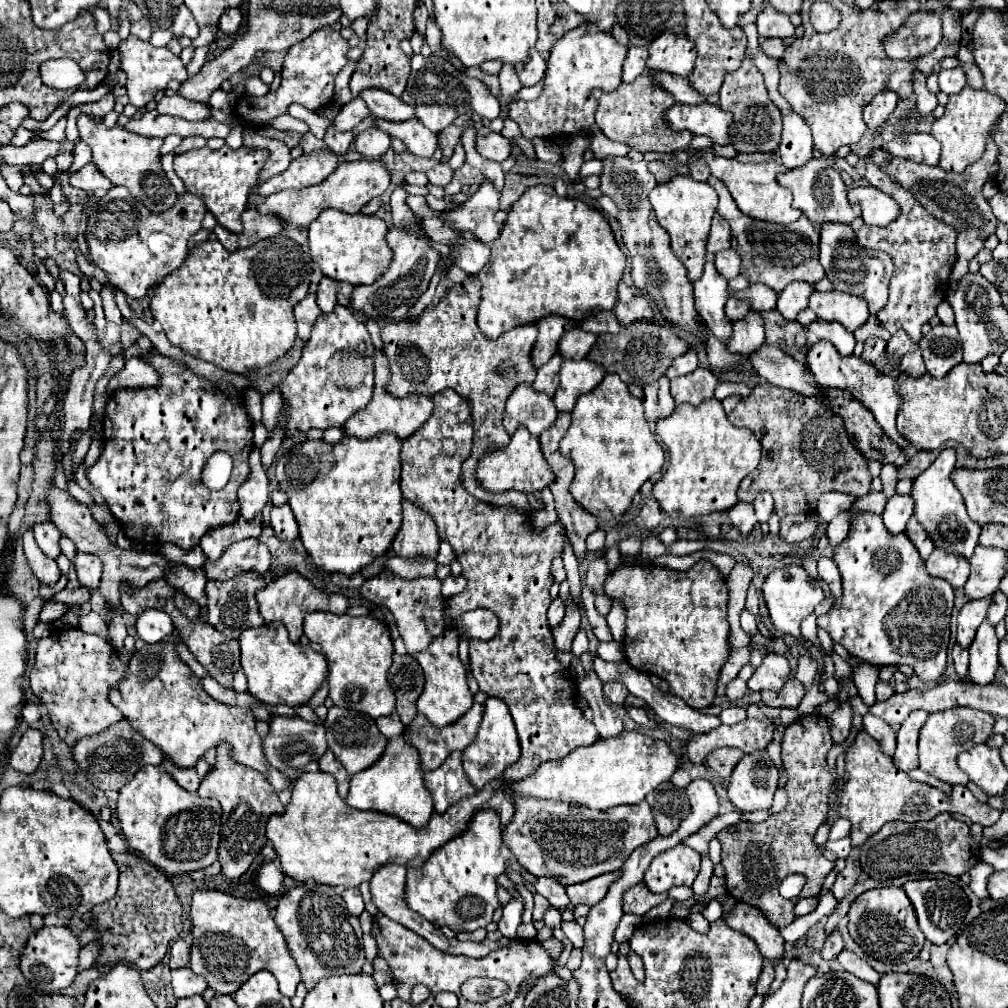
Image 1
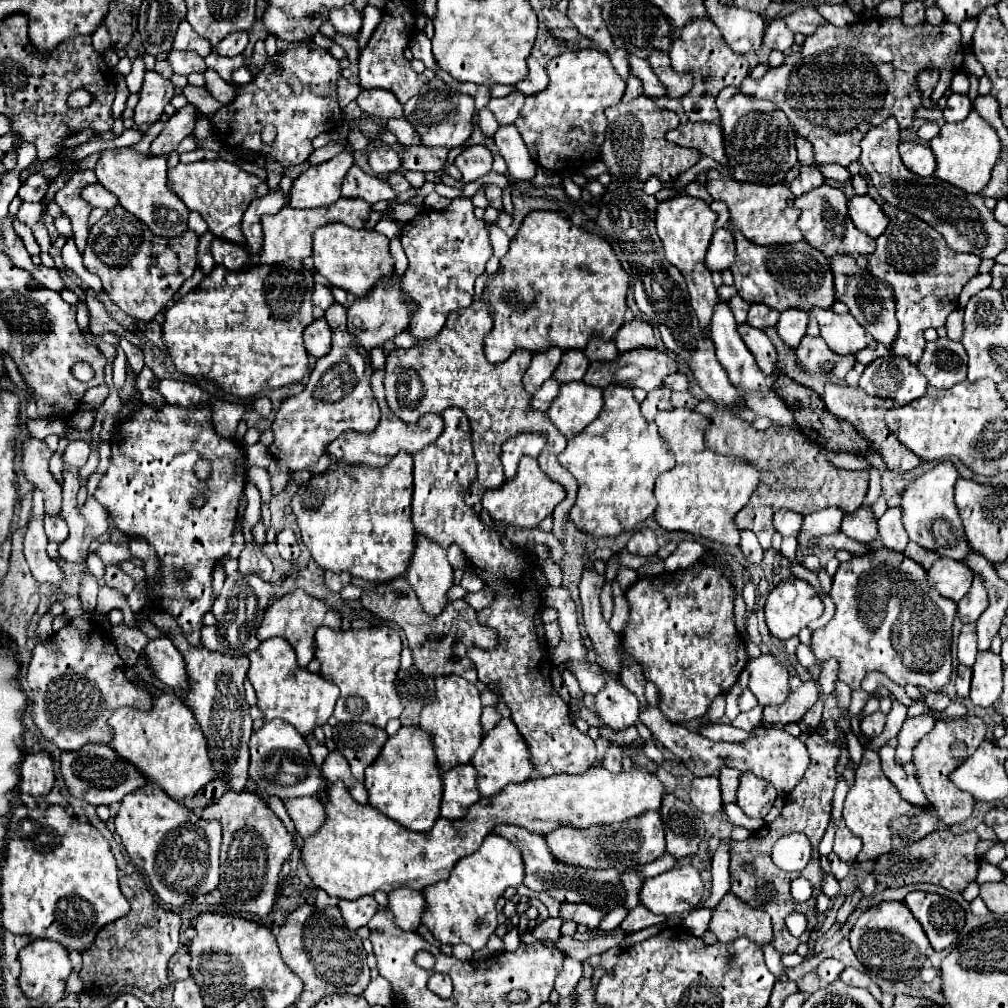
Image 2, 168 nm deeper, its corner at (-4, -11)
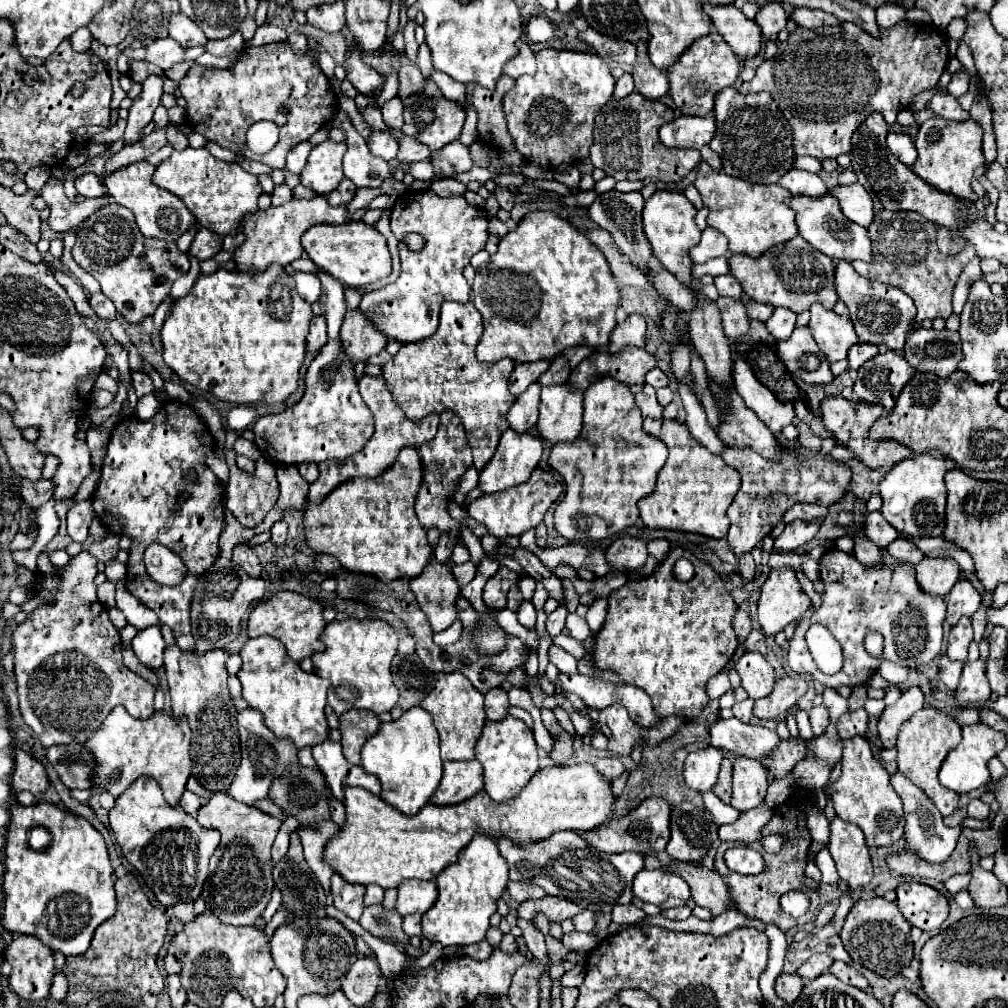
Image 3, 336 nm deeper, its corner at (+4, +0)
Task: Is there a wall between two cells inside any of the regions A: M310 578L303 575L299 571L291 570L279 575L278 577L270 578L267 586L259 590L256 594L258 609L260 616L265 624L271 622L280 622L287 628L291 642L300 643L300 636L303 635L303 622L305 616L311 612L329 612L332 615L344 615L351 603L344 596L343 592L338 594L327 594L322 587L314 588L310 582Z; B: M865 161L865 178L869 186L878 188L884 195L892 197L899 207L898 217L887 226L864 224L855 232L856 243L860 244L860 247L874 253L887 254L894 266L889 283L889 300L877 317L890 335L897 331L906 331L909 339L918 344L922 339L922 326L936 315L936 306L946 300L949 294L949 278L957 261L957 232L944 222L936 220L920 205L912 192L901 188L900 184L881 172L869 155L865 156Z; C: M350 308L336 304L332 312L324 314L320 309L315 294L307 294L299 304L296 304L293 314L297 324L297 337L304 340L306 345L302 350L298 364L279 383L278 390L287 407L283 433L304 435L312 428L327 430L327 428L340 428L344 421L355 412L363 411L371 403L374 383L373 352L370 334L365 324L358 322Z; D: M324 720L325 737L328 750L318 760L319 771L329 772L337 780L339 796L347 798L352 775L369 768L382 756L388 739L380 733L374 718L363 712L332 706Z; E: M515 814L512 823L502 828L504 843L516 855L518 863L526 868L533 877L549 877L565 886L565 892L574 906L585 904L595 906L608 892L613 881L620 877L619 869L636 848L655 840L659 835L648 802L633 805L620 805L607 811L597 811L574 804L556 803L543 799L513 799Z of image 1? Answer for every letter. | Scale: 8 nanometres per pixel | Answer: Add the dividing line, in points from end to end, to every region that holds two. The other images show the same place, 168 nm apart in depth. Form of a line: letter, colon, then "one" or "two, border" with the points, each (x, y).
A: one
B: one
C: two, border (323, 313), (315, 320), (310, 330), (309, 338), (305, 341)
D: two, border (329, 748), (339, 762), (350, 776)
E: two, border (618, 871), (614, 870), (596, 875), (578, 883), (568, 884), (565, 887)

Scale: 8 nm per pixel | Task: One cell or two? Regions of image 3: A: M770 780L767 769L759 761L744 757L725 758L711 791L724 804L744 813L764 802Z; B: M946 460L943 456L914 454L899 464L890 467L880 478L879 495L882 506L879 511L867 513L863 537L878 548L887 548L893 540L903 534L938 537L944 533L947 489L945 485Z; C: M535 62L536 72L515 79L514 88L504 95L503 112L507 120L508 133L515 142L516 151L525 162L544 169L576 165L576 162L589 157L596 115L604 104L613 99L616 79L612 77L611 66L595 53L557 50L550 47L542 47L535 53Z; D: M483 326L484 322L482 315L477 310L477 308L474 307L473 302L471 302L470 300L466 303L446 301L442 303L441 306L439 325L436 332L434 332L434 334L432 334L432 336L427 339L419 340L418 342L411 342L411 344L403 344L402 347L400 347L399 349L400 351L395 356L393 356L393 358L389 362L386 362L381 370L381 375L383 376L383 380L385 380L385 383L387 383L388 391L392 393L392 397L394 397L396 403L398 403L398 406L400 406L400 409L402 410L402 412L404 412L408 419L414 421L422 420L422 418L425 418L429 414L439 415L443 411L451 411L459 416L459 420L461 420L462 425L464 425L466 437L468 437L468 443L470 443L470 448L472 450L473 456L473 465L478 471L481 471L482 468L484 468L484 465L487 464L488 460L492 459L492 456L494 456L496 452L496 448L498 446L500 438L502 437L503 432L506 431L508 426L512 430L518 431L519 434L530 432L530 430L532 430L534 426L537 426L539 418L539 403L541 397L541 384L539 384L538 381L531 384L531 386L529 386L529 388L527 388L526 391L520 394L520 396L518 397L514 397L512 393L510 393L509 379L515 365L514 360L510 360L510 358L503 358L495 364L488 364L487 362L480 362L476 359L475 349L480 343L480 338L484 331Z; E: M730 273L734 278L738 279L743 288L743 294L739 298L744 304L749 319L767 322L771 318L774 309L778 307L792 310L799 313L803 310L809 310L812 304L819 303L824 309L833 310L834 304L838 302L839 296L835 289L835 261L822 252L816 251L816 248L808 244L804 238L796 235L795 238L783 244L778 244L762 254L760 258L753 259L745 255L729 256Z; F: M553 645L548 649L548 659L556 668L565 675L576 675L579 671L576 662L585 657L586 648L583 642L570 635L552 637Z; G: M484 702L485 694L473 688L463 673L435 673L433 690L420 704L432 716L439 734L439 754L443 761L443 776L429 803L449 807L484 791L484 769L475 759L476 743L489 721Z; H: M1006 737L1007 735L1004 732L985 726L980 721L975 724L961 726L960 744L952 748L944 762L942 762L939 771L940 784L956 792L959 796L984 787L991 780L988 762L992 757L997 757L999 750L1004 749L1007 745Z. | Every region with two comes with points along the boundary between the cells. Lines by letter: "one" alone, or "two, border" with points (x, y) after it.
A: two, border (733, 760), (730, 792), (731, 804)
B: two, border (879, 510), (881, 515), (900, 535)
C: one
D: two, border (515, 397), (505, 415), (508, 425)
E: two, border (743, 293), (745, 292), (757, 301), (769, 303), (774, 308)
F: two, border (553, 645), (559, 645), (577, 660)
G: two, border (474, 759), (458, 760), (443, 761)
H: one

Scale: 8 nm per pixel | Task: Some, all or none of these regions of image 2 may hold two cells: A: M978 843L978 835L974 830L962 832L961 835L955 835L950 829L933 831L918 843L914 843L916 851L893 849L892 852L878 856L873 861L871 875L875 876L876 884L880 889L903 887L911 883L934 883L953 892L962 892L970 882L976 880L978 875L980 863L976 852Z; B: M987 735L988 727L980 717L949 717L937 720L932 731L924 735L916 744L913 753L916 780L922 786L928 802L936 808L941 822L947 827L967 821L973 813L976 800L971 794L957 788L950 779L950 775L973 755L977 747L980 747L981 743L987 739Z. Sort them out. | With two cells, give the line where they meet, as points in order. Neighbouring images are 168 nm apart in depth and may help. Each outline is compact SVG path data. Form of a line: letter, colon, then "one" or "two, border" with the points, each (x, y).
A: one
B: one

